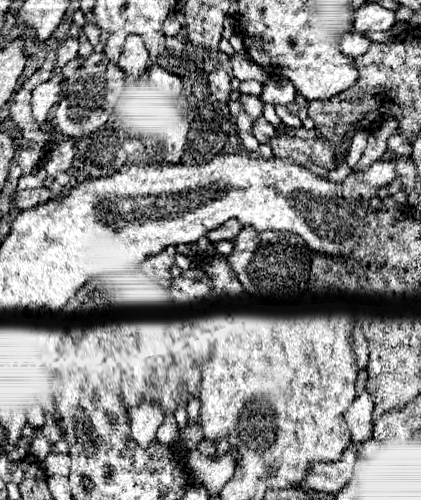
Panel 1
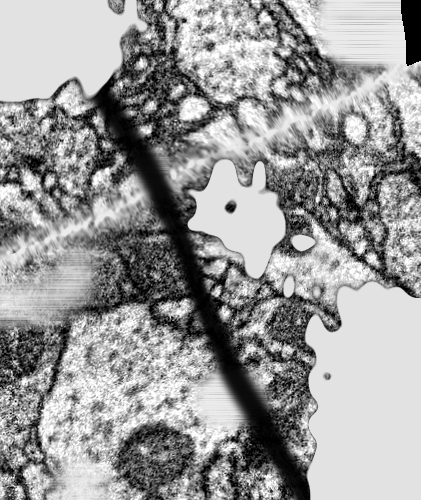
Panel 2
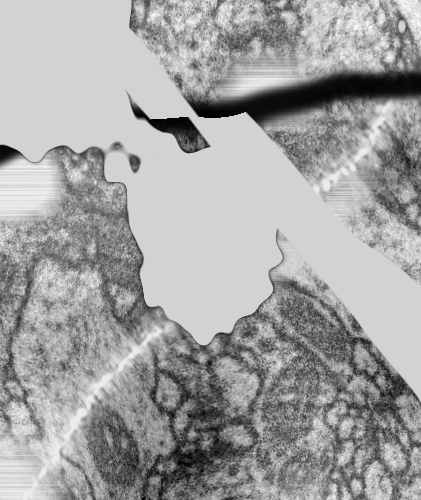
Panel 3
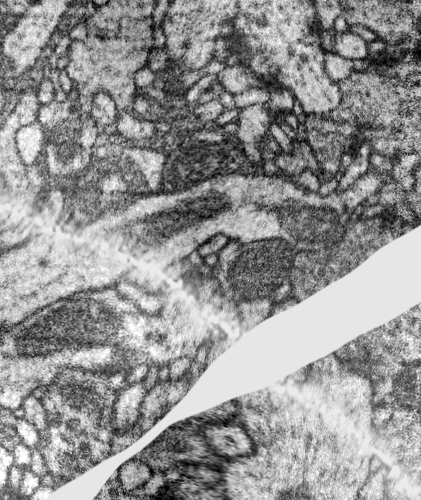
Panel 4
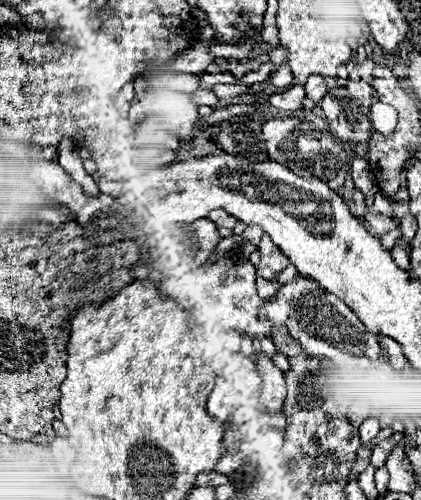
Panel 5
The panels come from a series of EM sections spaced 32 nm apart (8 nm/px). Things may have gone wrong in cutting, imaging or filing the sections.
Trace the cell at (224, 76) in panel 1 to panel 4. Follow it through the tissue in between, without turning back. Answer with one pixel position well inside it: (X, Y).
(206, 113)

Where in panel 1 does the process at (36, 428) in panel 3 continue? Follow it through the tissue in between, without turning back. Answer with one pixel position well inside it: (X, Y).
(359, 420)

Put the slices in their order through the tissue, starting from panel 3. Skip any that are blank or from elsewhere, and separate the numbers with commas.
3, 2, 5, 4, 1

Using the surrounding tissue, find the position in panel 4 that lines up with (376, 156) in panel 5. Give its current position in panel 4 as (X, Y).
(39, 186)

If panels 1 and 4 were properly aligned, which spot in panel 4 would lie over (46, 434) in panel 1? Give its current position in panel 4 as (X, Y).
(35, 471)

